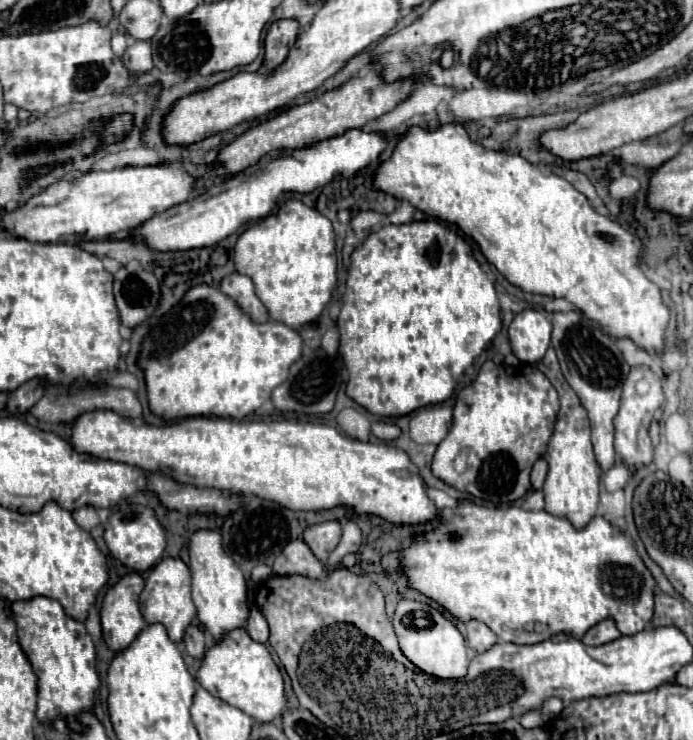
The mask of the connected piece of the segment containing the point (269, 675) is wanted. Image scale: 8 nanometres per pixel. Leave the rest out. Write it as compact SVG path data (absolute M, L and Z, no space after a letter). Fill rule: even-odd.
M245 630L229 632L223 642L211 646L205 652L201 668L197 672L197 682L229 706L235 706L249 714L259 724L281 720L287 710L285 680L281 676L281 670L273 662L271 652L265 648L265 644L251 640Z

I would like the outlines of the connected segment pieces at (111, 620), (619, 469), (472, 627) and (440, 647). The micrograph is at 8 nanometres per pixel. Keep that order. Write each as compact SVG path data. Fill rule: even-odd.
M127 574L115 586L111 586L103 598L103 640L115 654L125 650L145 628L145 620L139 612L141 590L143 578L139 574Z
M615 464L603 478L603 484L607 488L607 492L617 492L617 490L623 490L627 486L631 478L631 472L627 466L621 466L621 464Z
M469 620L465 626L467 626L467 644L475 652L485 652L497 642L497 636L483 622Z
M401 600L397 604L395 616L393 616L393 628L399 638L401 652L425 674L437 676L441 680L461 680L467 674L469 656L465 638L457 630L457 626L447 620L437 608L417 602L417 600Z

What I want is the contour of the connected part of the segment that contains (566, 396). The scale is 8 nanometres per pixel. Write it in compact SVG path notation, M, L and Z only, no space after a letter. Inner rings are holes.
M553 348L547 350L545 358L539 360L537 368L549 378L549 382L557 390L559 402L561 402L561 408L559 408L559 414L555 420L555 430L549 440L547 452L543 456L549 464L549 472L547 472L547 478L543 484L545 510L553 516L569 518L573 522L573 526L583 528L589 522L589 518L593 518L597 514L597 506L599 506L599 466L593 456L587 410L579 402L573 388L565 382Z

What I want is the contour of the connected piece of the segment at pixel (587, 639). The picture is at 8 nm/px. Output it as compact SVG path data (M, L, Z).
M605 620L605 622L599 622L595 624L585 636L583 636L583 644L587 646L601 646L601 644L607 644L607 642L613 642L621 636L621 632L615 628L615 622L613 620Z

